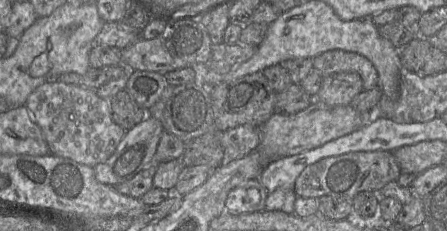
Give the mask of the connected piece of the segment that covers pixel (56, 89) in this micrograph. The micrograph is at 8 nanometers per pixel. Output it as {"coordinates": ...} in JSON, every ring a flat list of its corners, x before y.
{"coordinates":[[46,82,28,96,25,106,41,128,50,154,90,167,105,162,126,132,112,118,110,99,103,99,96,90,78,85]]}

